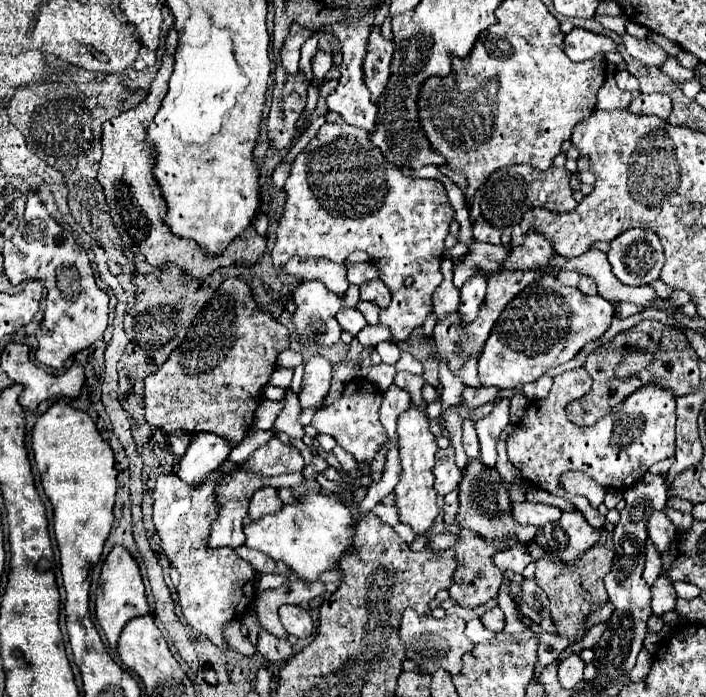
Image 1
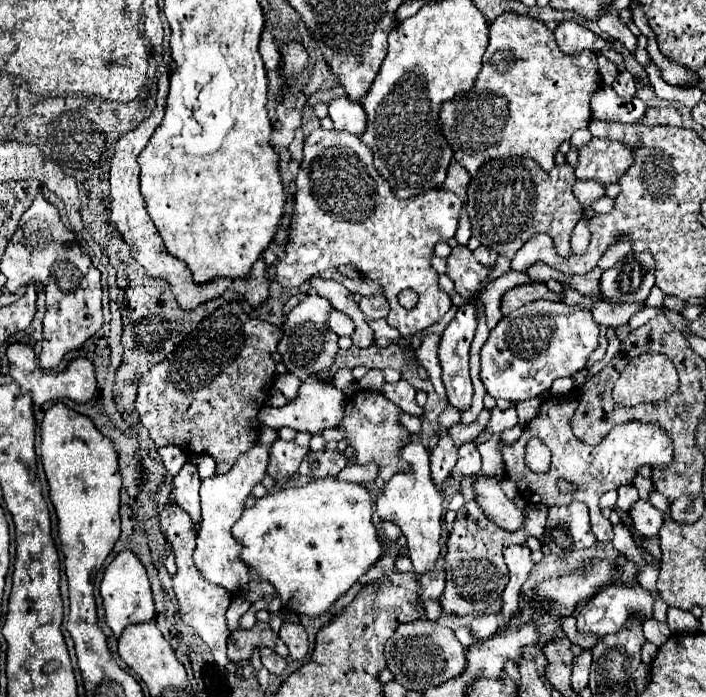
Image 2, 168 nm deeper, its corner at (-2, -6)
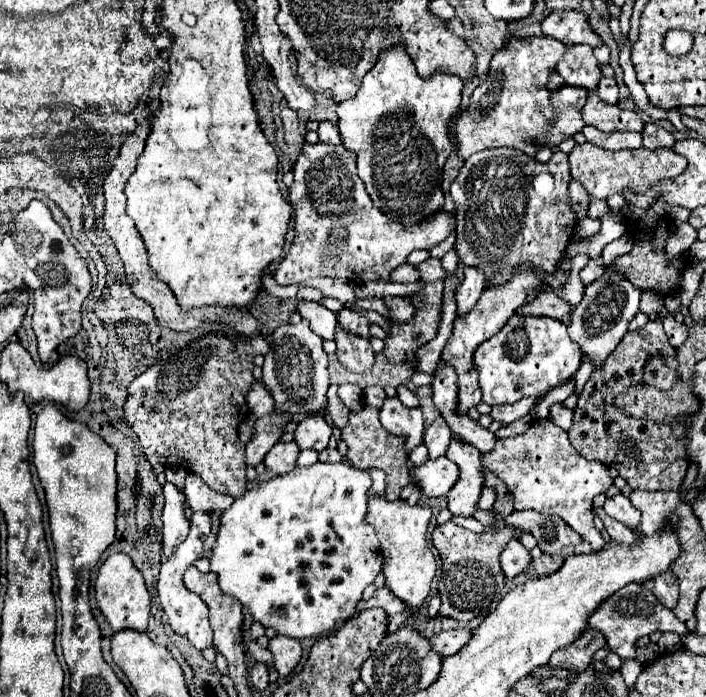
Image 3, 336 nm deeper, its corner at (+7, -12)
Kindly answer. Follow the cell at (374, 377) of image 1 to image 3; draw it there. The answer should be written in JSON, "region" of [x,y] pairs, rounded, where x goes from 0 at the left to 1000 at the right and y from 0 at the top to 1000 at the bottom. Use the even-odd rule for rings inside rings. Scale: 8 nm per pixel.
{"region":[[[564,568],[544,574],[544,582],[538,585],[538,605],[550,620],[575,631],[578,648],[598,637],[601,603],[595,585],[575,585]]]}

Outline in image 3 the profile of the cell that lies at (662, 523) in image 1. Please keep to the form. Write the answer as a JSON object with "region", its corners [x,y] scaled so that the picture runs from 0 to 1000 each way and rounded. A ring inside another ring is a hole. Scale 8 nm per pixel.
{"region":[[[875,709],[870,714],[861,714],[858,723],[856,723],[856,732],[858,732],[858,737],[864,743],[887,752],[887,758],[904,760],[904,755],[907,755],[907,735],[901,735],[898,723],[887,712]]]}

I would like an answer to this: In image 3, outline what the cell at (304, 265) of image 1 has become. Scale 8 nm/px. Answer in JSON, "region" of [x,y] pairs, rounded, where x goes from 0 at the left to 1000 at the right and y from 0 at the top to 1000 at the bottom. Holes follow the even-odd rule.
{"region":[[[479,465],[473,488],[479,494],[476,508],[490,528],[510,534],[510,537],[516,537],[527,528],[530,505],[527,505],[524,488],[513,488],[510,482],[499,482],[499,476],[487,476],[487,471],[482,471],[482,465]]]}

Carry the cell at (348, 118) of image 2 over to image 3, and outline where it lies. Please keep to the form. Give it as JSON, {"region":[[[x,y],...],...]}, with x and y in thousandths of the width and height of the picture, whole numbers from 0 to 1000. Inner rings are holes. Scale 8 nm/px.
{"region":[[[456,172],[456,175],[453,175],[450,195],[453,195],[453,204],[462,204],[462,207],[484,207],[484,201],[482,201],[482,187],[479,187],[476,178],[467,175],[467,172]]]}

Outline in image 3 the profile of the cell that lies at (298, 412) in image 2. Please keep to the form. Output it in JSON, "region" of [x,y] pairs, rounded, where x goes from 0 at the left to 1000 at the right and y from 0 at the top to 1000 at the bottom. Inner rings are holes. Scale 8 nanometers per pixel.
{"region":[[[442,591],[436,594],[419,614],[416,620],[416,631],[425,640],[425,646],[431,643],[445,643],[445,646],[462,646],[465,634],[470,628],[470,614],[465,611],[462,600],[453,591]]]}

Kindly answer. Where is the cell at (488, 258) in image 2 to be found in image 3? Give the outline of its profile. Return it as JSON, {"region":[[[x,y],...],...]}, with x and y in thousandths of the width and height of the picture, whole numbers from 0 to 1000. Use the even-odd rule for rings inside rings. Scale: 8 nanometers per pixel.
{"region":[[[657,385],[657,405],[652,407],[652,413],[646,416],[646,436],[649,436],[649,451],[663,451],[674,430],[680,428],[680,422],[686,419],[688,407],[686,407],[686,396],[680,396],[680,390],[674,390],[674,385]]]}

